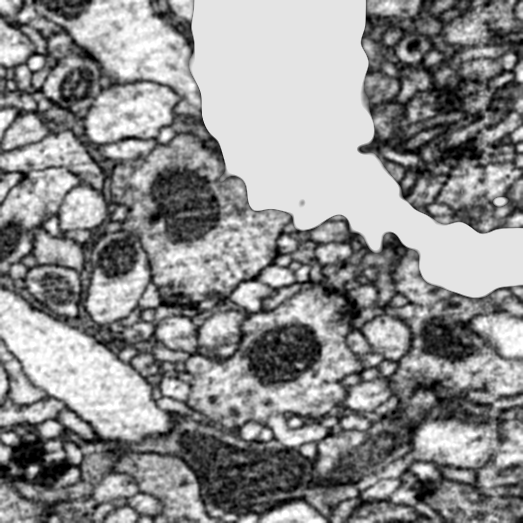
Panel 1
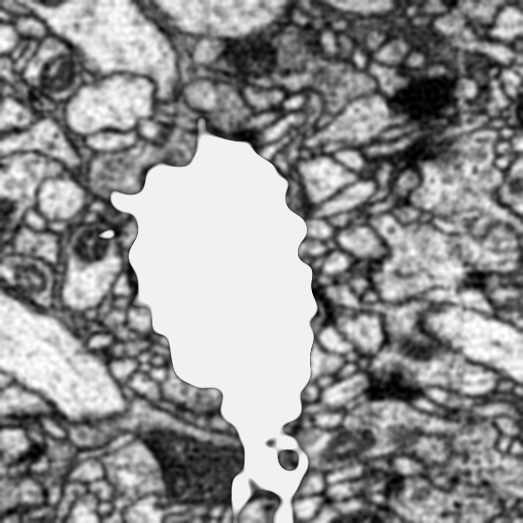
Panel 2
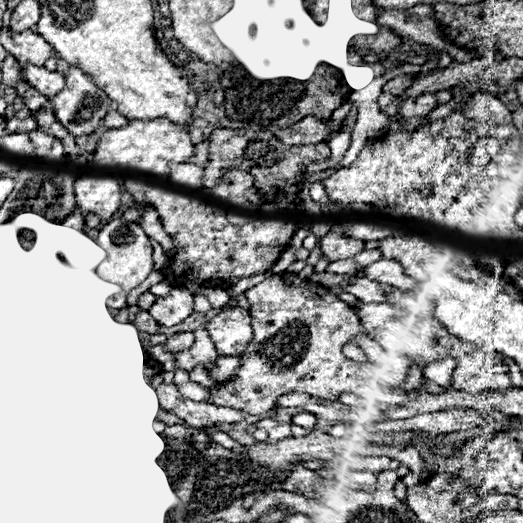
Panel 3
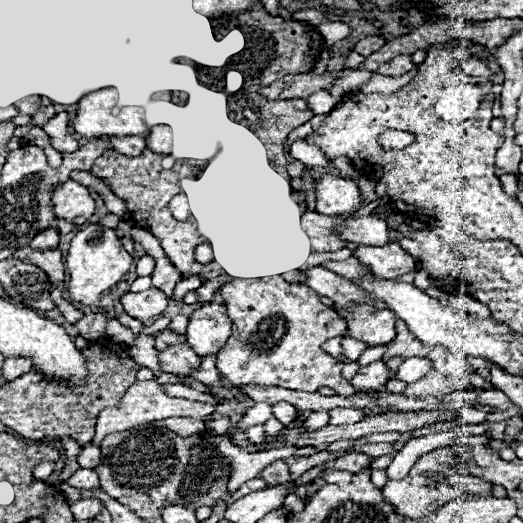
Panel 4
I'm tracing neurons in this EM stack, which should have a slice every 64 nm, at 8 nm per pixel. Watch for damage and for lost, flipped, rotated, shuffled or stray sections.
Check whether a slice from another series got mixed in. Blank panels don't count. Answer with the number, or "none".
none

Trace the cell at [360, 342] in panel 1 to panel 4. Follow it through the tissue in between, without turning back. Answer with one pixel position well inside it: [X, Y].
[353, 349]

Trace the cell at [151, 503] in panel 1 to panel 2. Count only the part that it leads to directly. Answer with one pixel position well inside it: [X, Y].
[103, 489]

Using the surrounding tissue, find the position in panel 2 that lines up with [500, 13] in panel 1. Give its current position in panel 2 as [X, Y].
[481, 16]

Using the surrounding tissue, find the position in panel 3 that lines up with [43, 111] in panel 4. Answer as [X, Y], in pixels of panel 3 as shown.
[66, 150]

